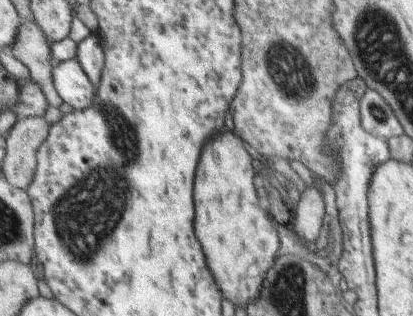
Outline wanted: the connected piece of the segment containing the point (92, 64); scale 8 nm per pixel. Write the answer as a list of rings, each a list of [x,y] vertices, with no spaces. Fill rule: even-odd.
[[[96,33],[91,34],[79,44],[76,56],[84,72],[92,79],[96,88],[100,86],[102,73],[104,73],[104,67],[106,67],[105,52],[101,42],[102,40]]]

